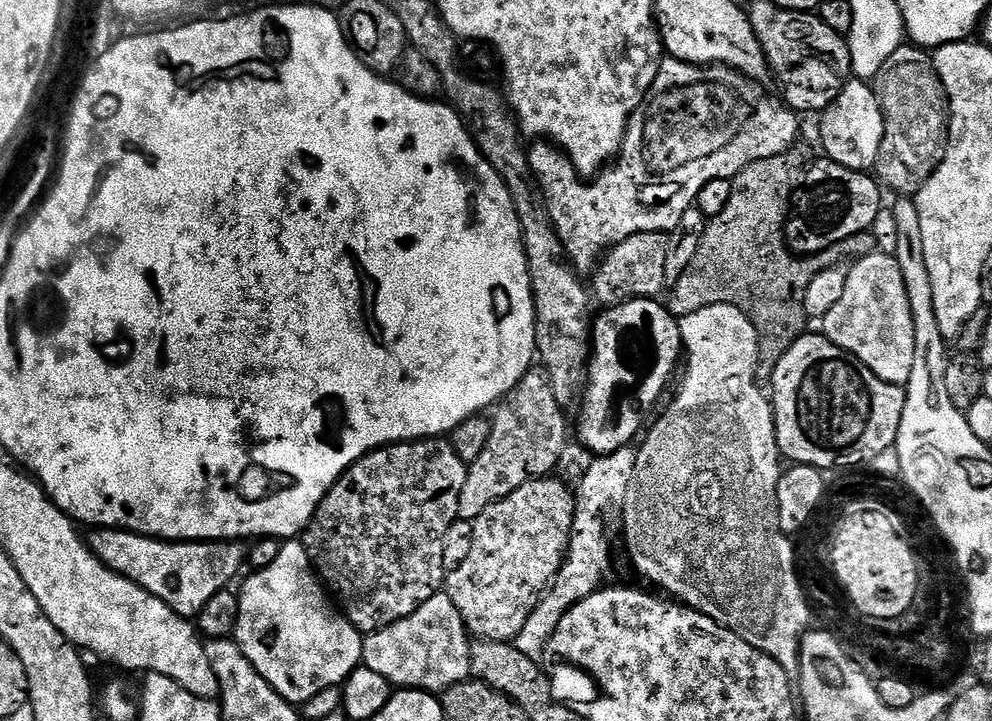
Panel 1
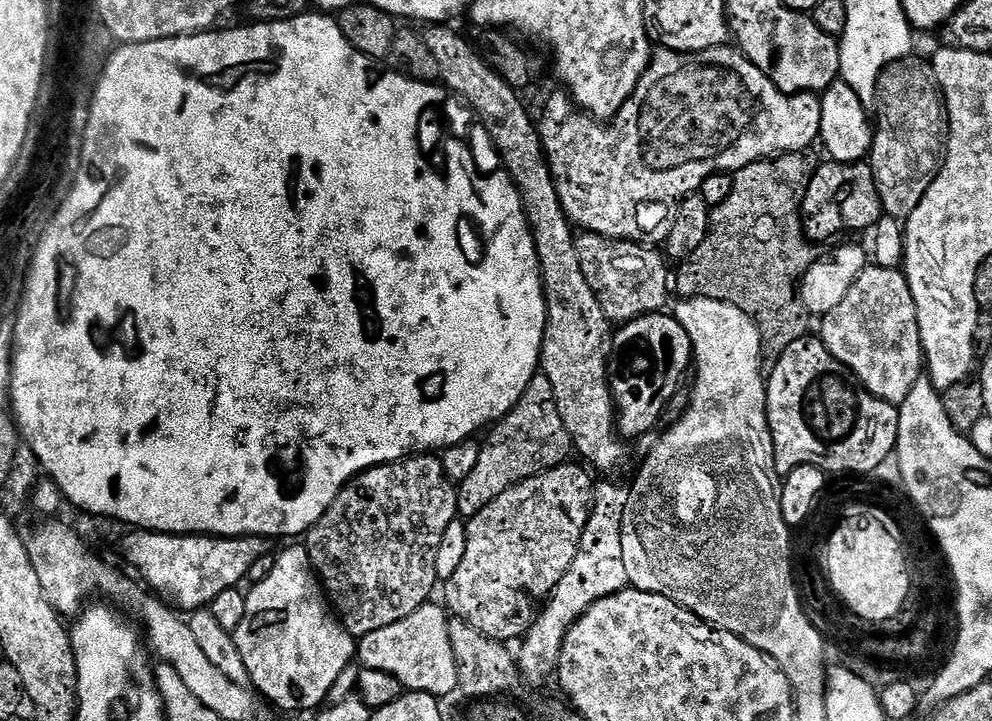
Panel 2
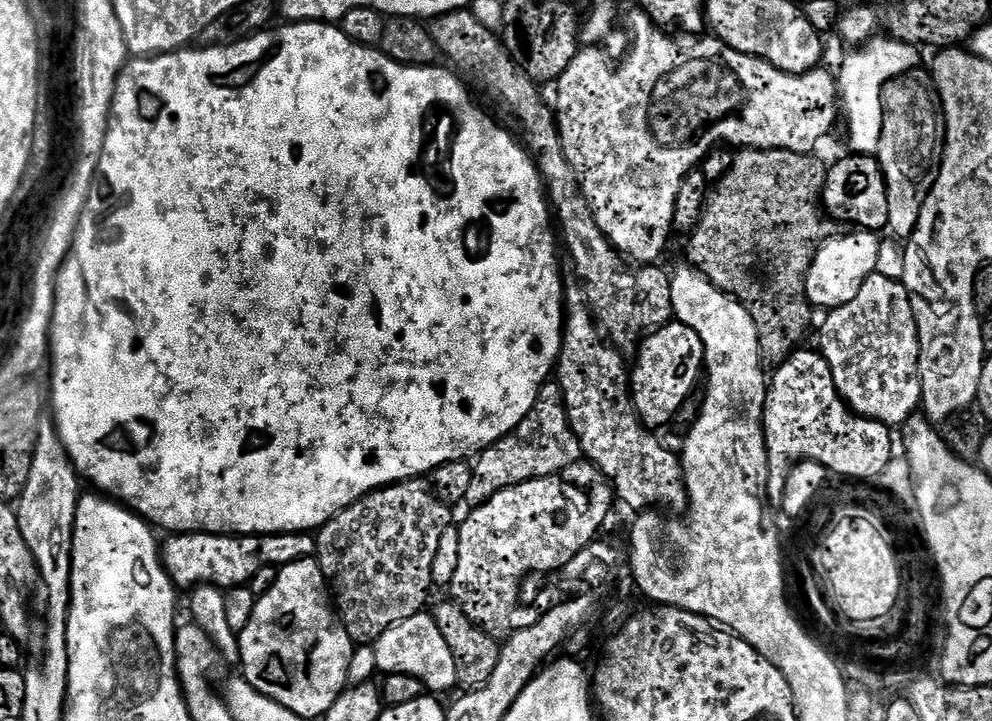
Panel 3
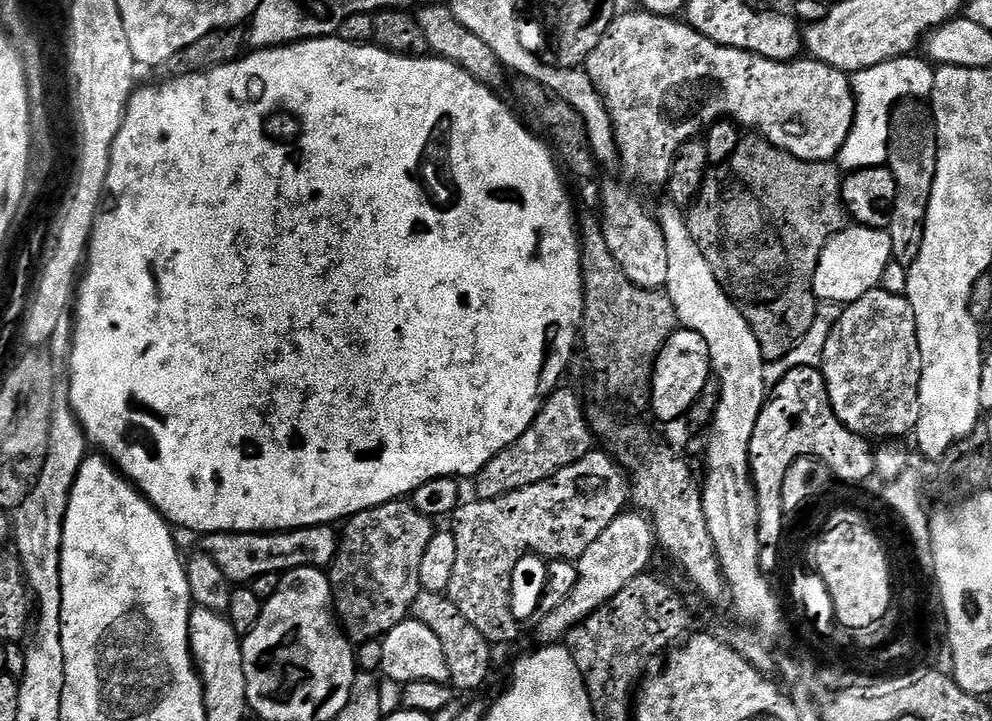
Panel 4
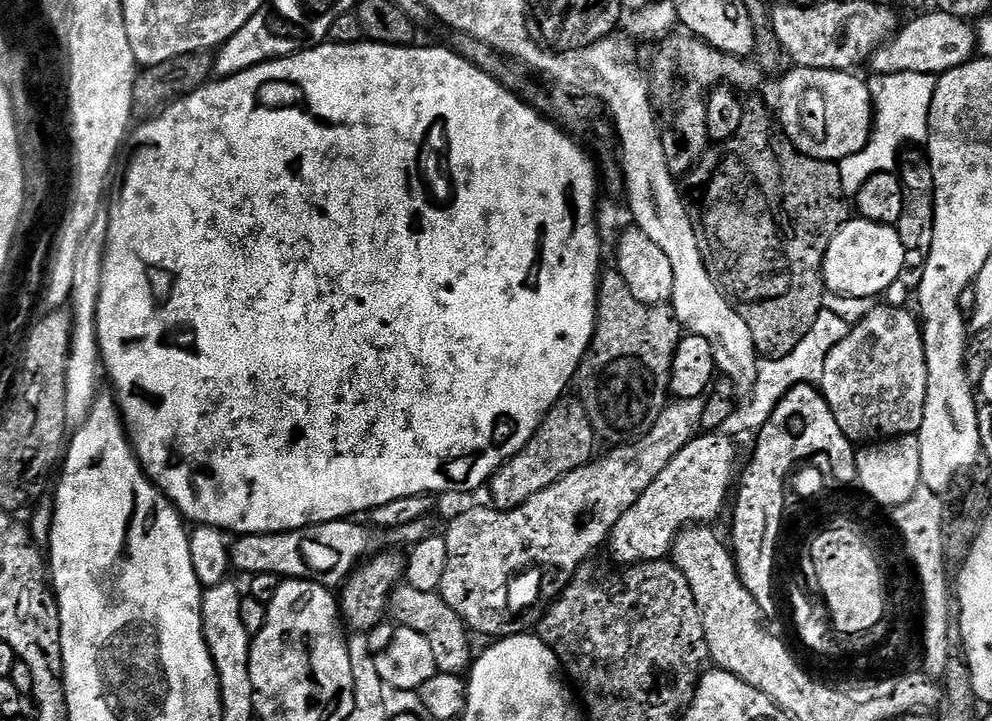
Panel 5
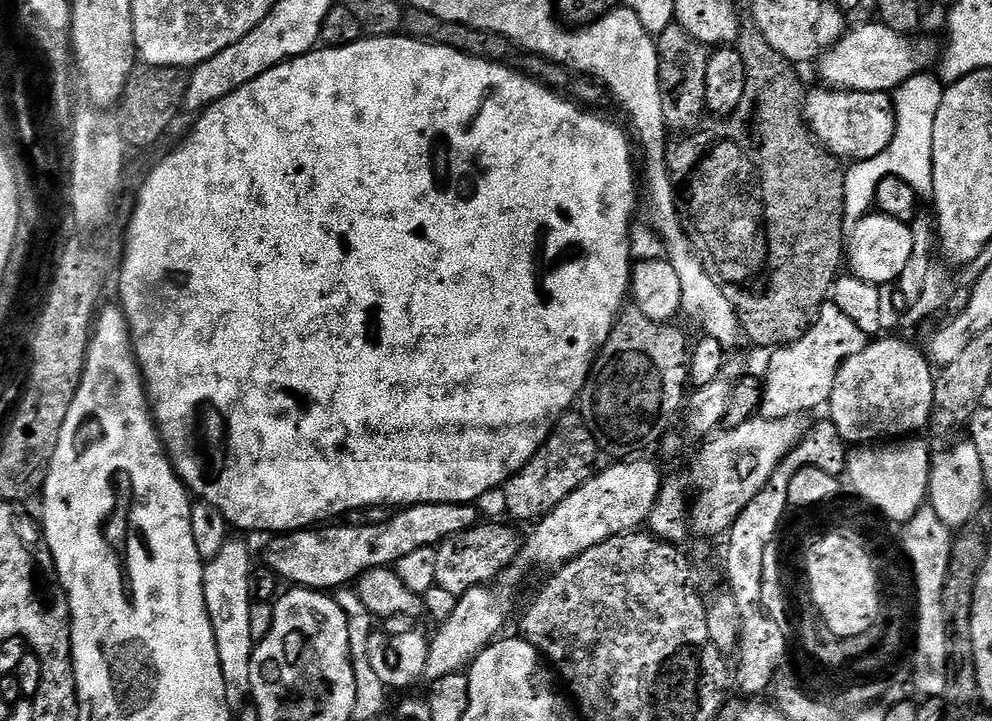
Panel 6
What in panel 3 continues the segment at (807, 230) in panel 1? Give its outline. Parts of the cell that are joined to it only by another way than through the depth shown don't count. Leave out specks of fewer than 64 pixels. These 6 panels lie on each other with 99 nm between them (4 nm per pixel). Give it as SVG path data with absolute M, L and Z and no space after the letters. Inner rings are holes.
M848 154L845 160L834 163L828 169L824 183L822 208L831 219L856 230L867 230L877 234L888 227L890 206L886 202L886 182L875 155Z

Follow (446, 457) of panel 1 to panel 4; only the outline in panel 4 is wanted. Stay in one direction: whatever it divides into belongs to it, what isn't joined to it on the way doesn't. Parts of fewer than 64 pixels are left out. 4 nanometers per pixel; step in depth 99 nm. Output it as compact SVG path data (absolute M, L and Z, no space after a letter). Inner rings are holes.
M404 498L362 510L343 521L328 580L332 583L336 618L349 640L357 645L380 640L394 626L409 619L412 604L422 591L418 569L433 531L433 521L418 514L416 507Z

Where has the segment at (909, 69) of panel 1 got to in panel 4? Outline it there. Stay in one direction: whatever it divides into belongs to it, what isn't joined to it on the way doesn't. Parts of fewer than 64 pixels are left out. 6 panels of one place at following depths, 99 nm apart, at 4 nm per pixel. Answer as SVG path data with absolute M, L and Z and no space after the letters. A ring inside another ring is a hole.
M912 102L905 103L895 113L892 136L888 139L886 165L894 174L896 183L892 220L888 223L886 231L890 234L893 261L906 269L914 262L914 258L918 258L918 250L922 246L924 223L930 206L930 194L934 190L936 173L936 130L929 113L915 106L917 105Z

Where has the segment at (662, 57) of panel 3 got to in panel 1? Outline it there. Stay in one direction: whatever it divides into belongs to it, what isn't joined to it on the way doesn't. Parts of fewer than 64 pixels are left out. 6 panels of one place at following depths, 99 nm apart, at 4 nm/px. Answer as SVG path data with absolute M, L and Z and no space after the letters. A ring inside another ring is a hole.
M664 58L661 59L660 72L654 78L652 88L644 95L644 101L632 111L632 117L626 126L626 134L620 147L620 155L595 178L585 182L580 173L569 162L566 153L561 152L557 145L545 139L527 145L528 165L534 177L535 187L538 189L539 199L547 210L548 218L564 247L564 255L568 257L569 264L576 269L577 273L591 273L608 249L613 248L615 244L622 243L626 238L630 238L634 234L642 234L643 232L663 232L667 234L674 231L678 226L678 222L682 222L682 214L686 214L686 210L694 207L698 194L702 190L702 186L706 186L706 182L732 180L747 164L753 164L762 158L781 156L783 152L788 151L797 143L796 135L800 132L801 117L783 102L776 105L760 88L763 87L757 81L744 76L740 72L735 72L732 68L725 68L723 64L687 64L681 60Z

